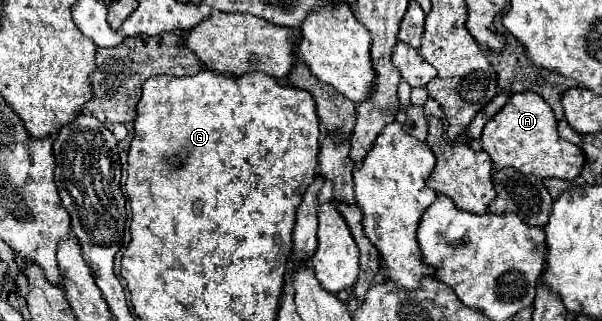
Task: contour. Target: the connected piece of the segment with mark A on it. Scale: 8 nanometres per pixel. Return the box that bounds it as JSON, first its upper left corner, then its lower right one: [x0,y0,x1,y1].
[482,92,584,182]

